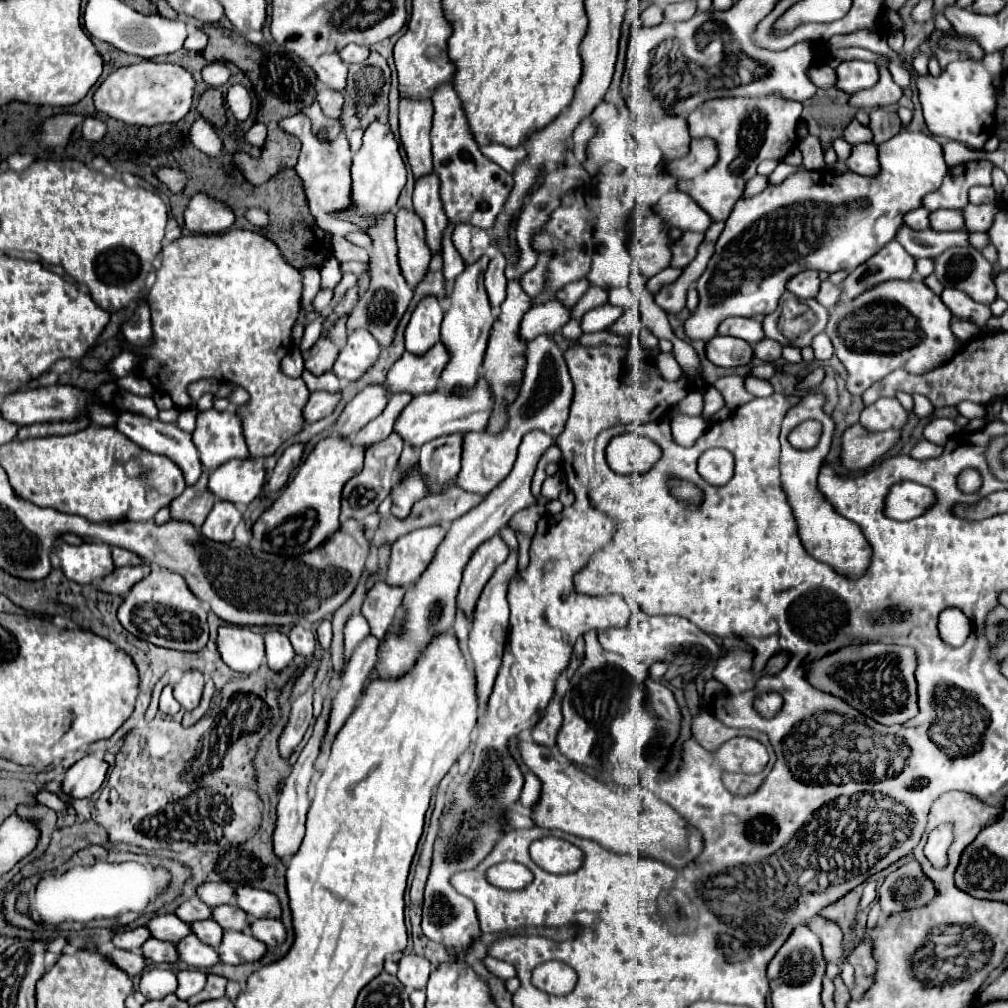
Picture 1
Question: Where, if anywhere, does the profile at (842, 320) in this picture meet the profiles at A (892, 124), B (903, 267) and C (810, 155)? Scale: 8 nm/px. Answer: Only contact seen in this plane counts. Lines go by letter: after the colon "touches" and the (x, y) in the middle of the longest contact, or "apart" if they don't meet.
A: apart
B: touches (876, 285)
C: apart

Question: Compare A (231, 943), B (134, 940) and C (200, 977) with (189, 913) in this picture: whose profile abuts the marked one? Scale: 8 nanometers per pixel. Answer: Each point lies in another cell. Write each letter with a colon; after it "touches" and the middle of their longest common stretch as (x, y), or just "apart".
A: apart
B: apart
C: apart

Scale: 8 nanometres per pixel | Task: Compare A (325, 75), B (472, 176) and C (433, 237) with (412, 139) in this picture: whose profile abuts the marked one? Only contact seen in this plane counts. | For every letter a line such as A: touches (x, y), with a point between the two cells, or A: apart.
A: apart
B: touches (429, 136)
C: touches (425, 175)

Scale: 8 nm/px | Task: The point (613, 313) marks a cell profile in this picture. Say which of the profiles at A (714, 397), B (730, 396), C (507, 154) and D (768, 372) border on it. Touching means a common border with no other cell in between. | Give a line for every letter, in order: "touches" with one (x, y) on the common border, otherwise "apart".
A: apart
B: apart
C: apart
D: apart

